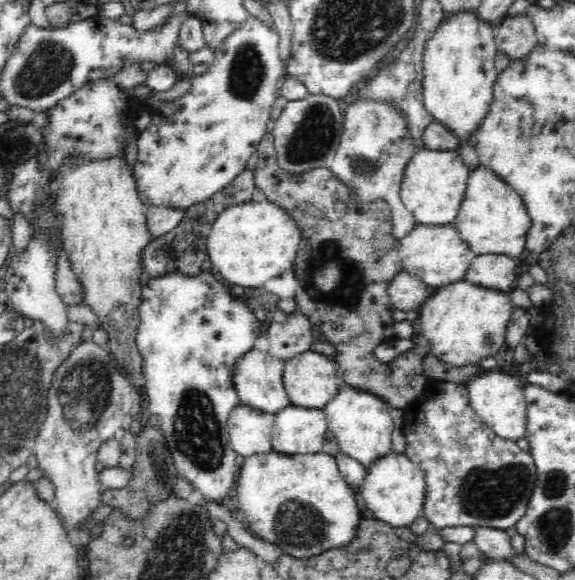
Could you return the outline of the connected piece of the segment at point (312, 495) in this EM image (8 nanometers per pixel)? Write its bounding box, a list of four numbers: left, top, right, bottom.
[236,451,366,558]

